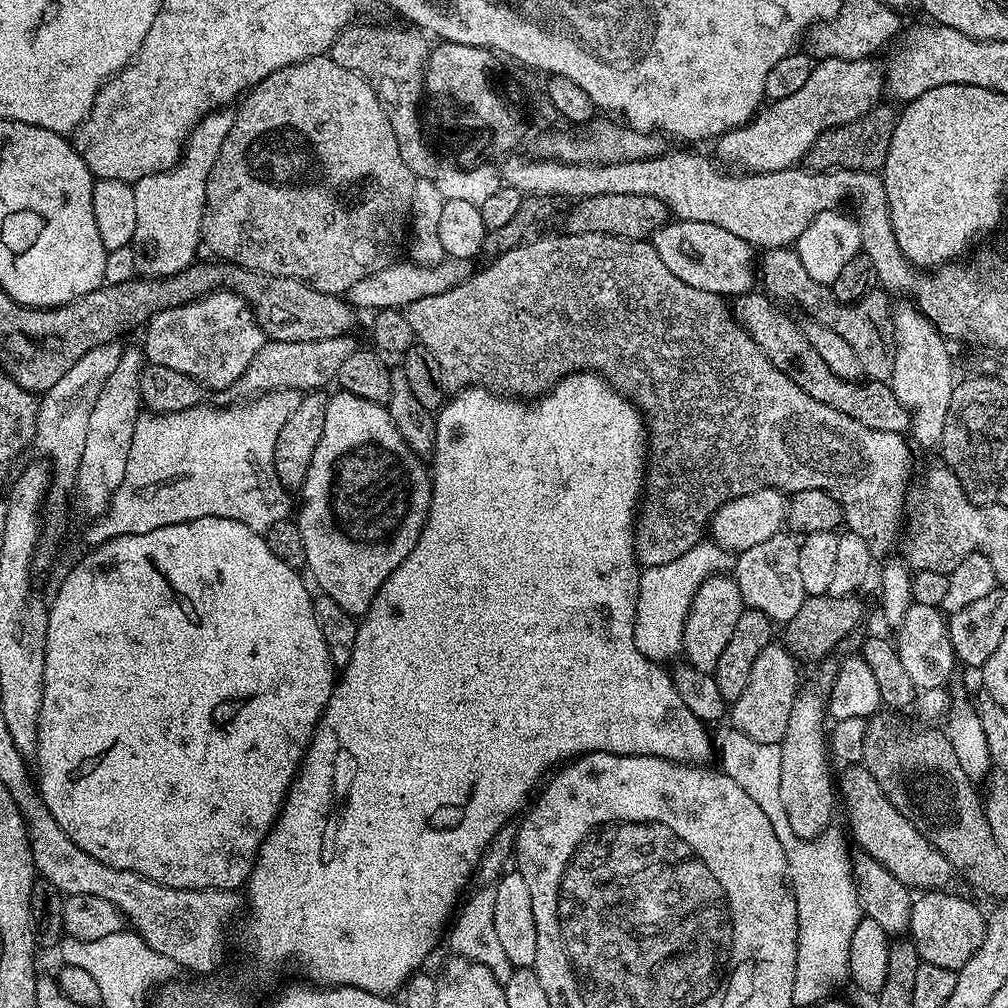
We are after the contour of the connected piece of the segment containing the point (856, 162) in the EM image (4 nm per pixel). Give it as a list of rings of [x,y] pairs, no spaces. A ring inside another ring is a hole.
[[[877,103],[862,119],[837,128],[827,128],[810,146],[806,164],[811,171],[826,172],[845,168],[851,172],[879,173],[886,162],[886,154],[890,150],[890,138],[894,134],[894,126],[898,115],[897,109],[891,103]]]

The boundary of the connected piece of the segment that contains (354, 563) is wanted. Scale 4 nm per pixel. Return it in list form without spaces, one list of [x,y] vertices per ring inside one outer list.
[[[343,390],[337,393],[328,397],[322,442],[318,442],[314,462],[306,470],[306,482],[299,497],[298,523],[302,543],[306,545],[306,568],[312,571],[319,591],[334,598],[351,616],[360,618],[370,610],[382,582],[414,550],[432,501],[432,477],[425,461],[398,434],[398,426],[394,426],[384,404],[375,404]]]

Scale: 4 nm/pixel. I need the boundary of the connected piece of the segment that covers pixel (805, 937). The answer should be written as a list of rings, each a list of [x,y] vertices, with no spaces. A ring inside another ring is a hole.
[[[776,820],[774,834],[782,842],[790,873],[790,888],[796,897],[798,910],[798,962],[796,963],[796,981],[794,982],[793,1001],[797,1005],[807,1000],[823,1001],[835,984],[849,979],[848,963],[850,962],[850,938],[854,938],[854,926],[862,919],[860,899],[856,893],[856,880],[852,876],[853,857],[848,857],[848,844],[840,832],[826,830],[812,840],[802,840],[790,830],[790,822]]]

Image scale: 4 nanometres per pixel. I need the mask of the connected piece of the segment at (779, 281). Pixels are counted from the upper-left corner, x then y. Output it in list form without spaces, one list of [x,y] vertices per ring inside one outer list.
[[[792,246],[767,249],[758,260],[758,280],[761,285],[764,283],[763,291],[773,301],[789,300],[805,312],[805,317],[814,319],[822,326],[834,330],[834,334],[839,334],[848,343],[850,350],[854,350],[858,362],[862,362],[865,377],[876,382],[884,382],[891,377],[896,357],[896,339],[892,321],[893,305],[888,304],[890,296],[887,291],[873,290],[854,304],[843,304],[829,285],[814,282],[814,278],[806,274],[795,247]]]

